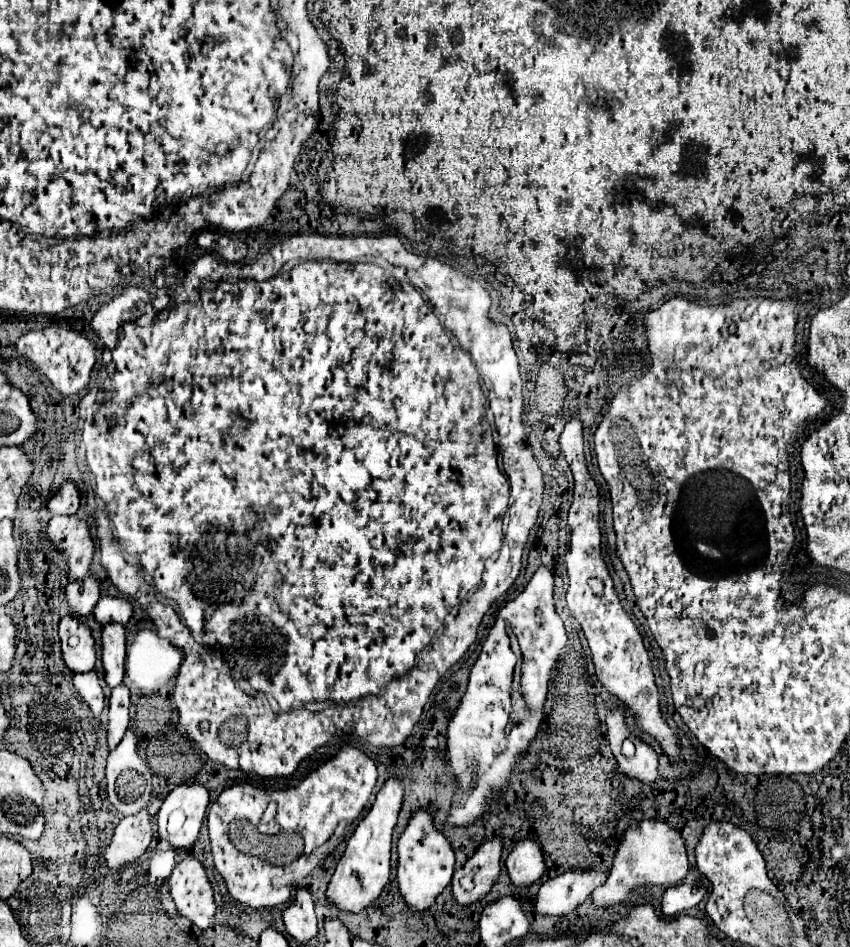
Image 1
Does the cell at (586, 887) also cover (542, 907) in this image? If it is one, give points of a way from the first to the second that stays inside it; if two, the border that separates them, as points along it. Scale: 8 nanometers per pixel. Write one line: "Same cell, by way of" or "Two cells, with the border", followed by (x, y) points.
Same cell, by way of (575, 897)

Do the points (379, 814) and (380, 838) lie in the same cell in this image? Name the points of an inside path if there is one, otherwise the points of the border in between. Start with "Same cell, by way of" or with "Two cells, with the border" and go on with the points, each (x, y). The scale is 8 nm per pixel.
Same cell, by way of (376, 827)

